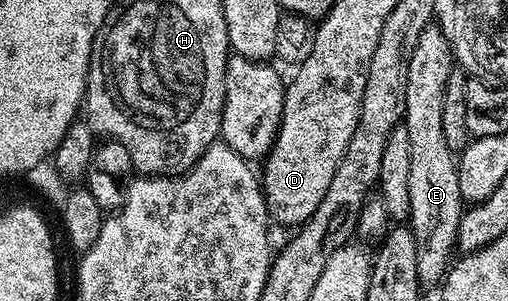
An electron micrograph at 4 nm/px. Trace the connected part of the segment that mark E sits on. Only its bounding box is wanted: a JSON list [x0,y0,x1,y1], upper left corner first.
[403,25,463,284]

